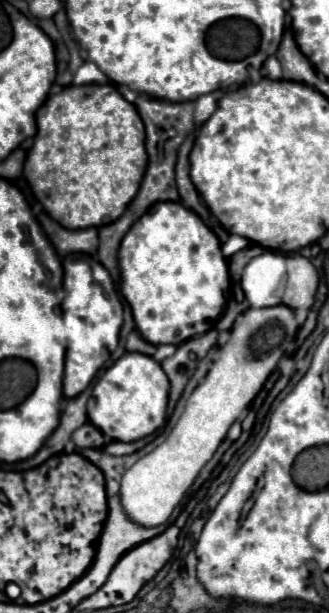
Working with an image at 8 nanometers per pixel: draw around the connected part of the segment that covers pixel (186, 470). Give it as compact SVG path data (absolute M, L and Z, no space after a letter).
M282 304L272 306L272 308L260 308L260 310L250 308L236 318L232 332L230 332L230 340L220 348L220 358L214 362L214 366L208 372L208 376L204 378L204 382L198 384L198 388L190 394L186 408L178 420L178 424L168 434L168 438L158 448L154 448L150 454L142 456L130 470L124 472L122 482L120 482L120 504L122 504L124 514L130 520L134 520L138 526L154 528L154 526L164 524L170 518L170 514L180 504L192 486L192 482L196 480L202 466L212 458L212 454L224 440L224 436L226 436L228 428L234 424L234 420L244 419L247 416L251 404L263 389L268 377L277 368L278 360L286 355L282 346L286 346L294 340L296 330L298 330L298 324L296 324L294 312L290 312L290 308L286 308Z

